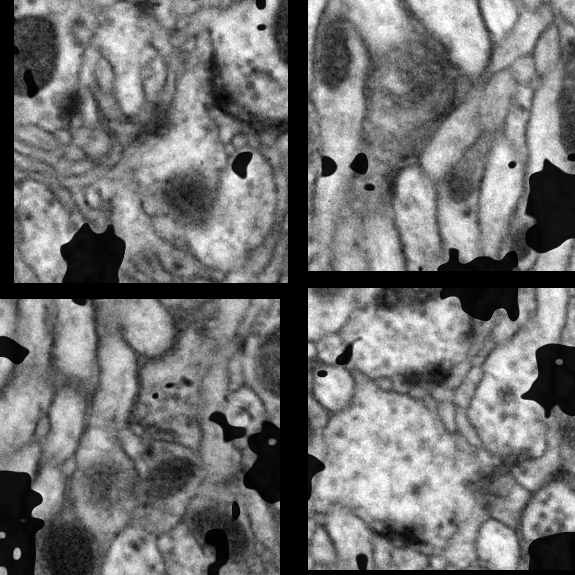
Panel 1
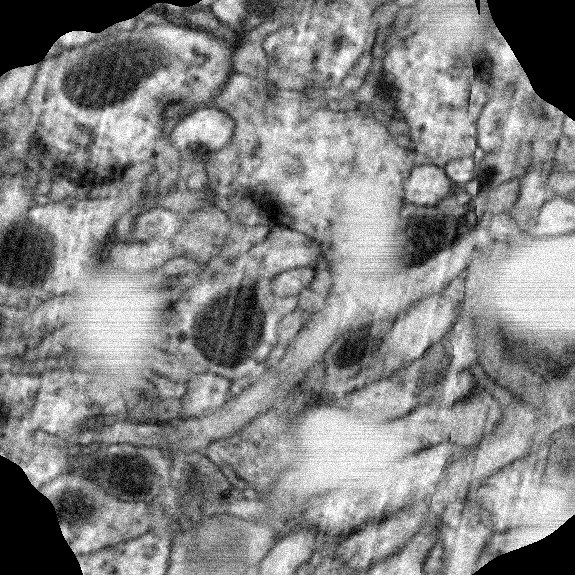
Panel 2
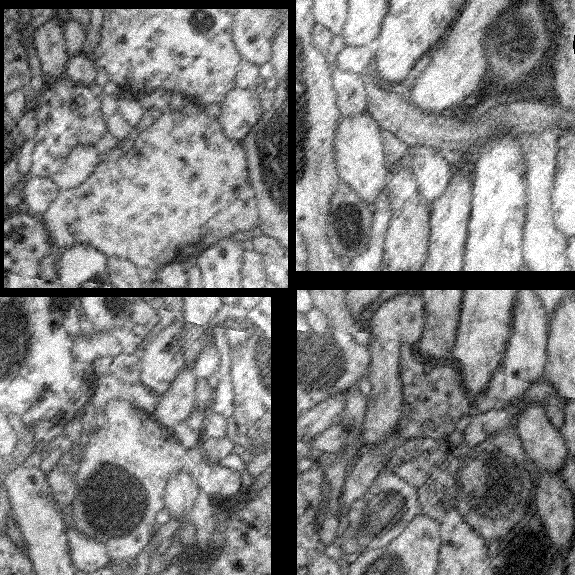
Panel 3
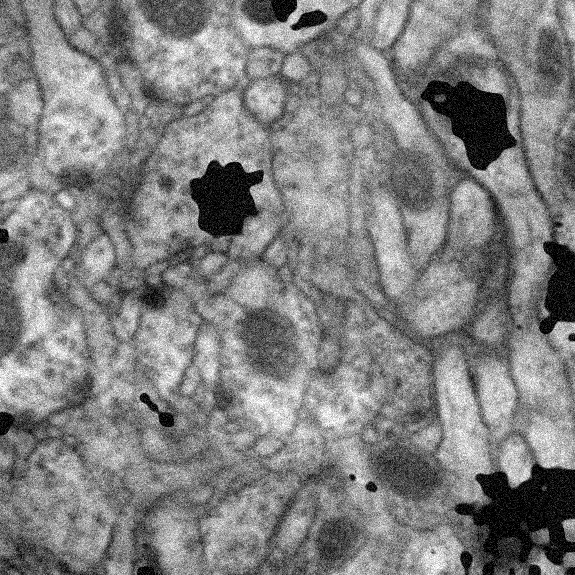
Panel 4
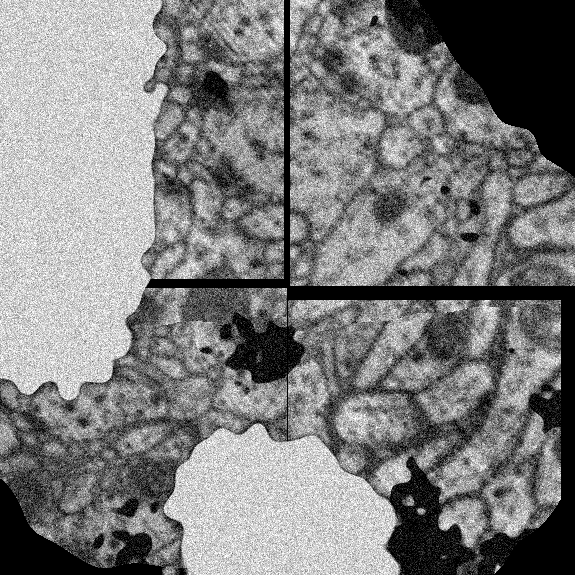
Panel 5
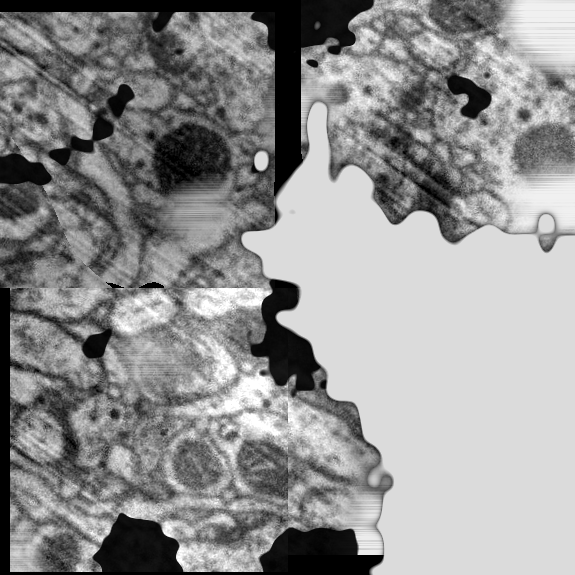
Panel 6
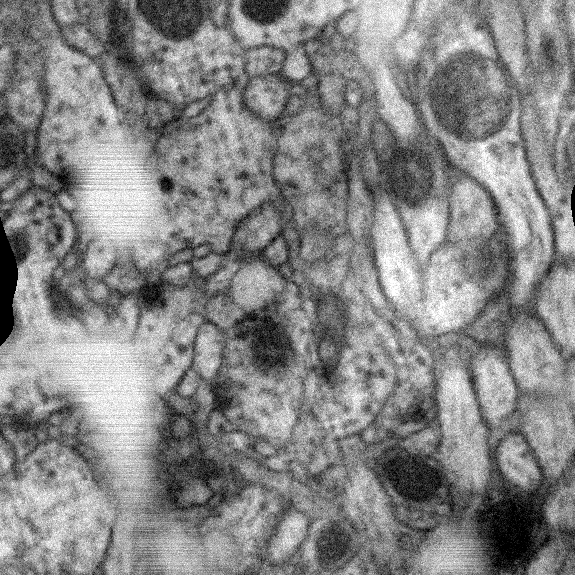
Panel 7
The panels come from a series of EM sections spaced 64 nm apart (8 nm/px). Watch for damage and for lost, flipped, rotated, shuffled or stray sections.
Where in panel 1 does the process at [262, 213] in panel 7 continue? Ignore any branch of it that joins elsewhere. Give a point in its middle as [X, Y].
[352, 543]

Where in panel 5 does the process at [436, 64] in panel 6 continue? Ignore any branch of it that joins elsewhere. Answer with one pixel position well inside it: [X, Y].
[399, 148]

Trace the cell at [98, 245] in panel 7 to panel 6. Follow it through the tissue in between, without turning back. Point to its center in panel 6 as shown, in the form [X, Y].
[14, 207]

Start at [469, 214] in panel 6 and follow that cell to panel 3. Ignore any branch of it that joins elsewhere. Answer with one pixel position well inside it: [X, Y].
[83, 161]

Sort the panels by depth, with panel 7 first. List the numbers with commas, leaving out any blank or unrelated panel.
7, 4, 5, 1, 2, 3, 6

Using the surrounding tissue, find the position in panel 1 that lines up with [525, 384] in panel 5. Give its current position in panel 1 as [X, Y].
[376, 148]

